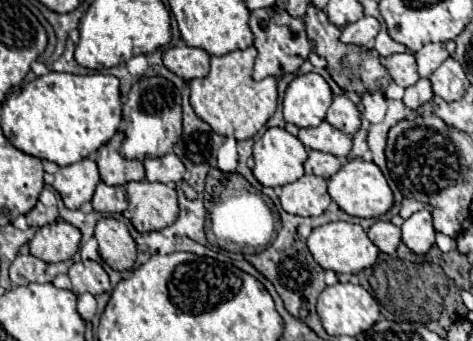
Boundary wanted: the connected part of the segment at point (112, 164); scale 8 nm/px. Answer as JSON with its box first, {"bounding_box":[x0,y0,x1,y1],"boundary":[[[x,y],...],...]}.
{"bounding_box":[92,133,144,185],"boundary":[[[116,133],[112,141],[102,145],[92,159],[98,165],[100,177],[106,185],[126,185],[128,181],[142,181],[144,179],[144,167],[140,161],[130,161],[120,155],[120,145],[124,141],[124,133]]]}

